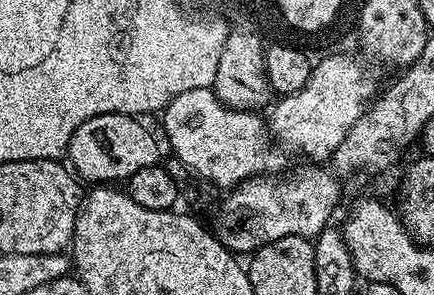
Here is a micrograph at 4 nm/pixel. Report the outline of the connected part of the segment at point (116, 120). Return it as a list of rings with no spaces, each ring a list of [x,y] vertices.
[[[103,114],[87,118],[74,132],[66,155],[71,169],[88,184],[120,184],[134,172],[161,161],[156,138],[130,114]]]

